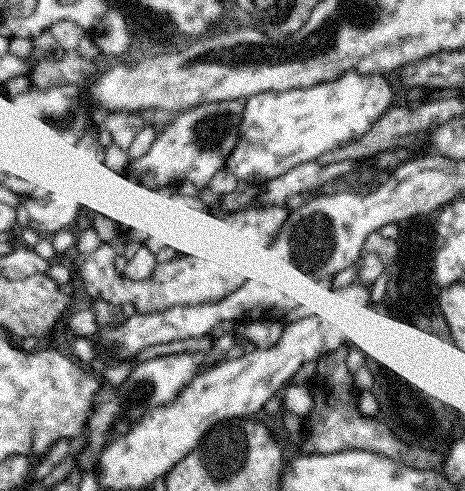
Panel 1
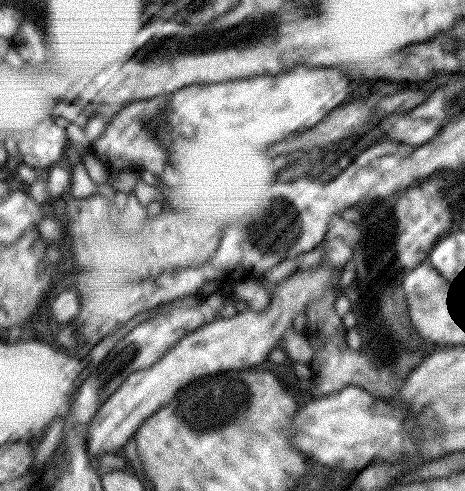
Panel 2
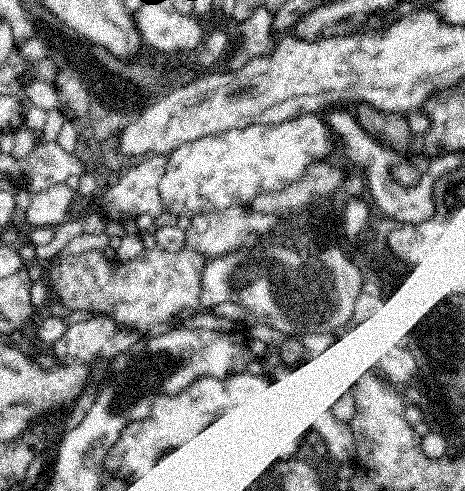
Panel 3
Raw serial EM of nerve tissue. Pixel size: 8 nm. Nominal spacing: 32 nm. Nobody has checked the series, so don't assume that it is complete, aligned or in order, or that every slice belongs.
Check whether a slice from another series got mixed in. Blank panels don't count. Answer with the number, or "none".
none

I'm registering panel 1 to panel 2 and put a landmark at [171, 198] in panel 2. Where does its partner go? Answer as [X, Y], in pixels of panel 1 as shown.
[212, 205]

